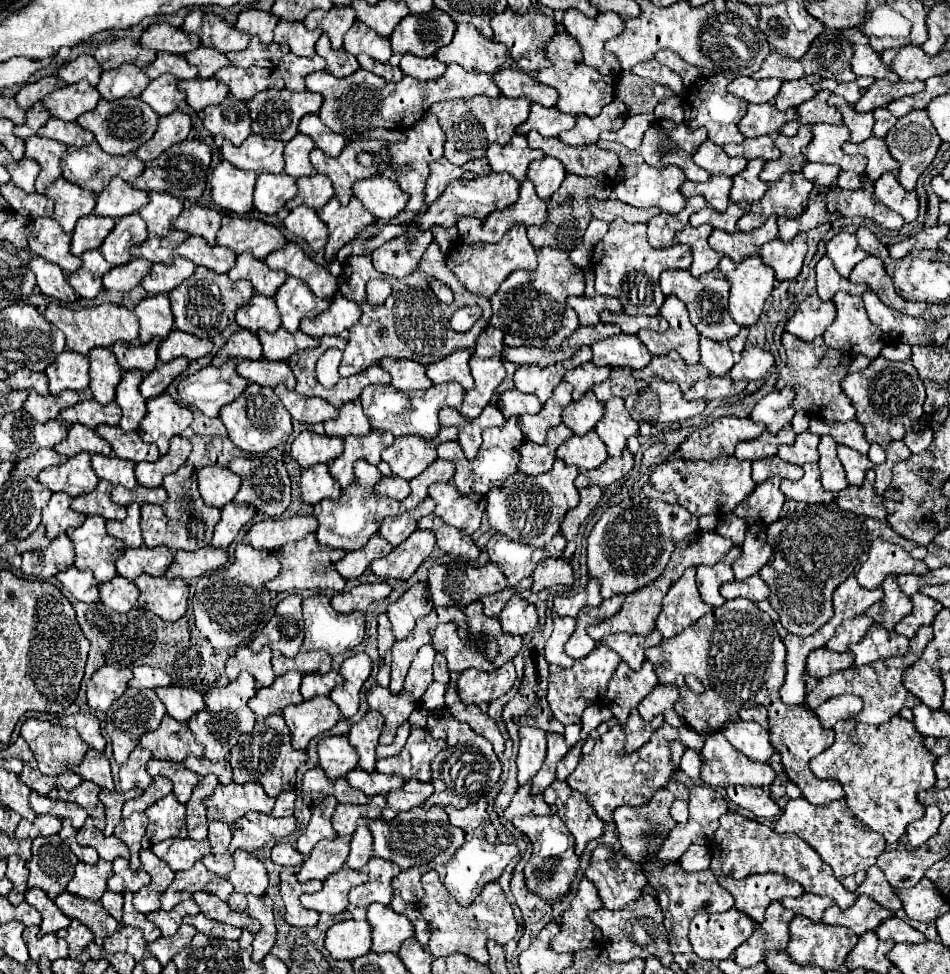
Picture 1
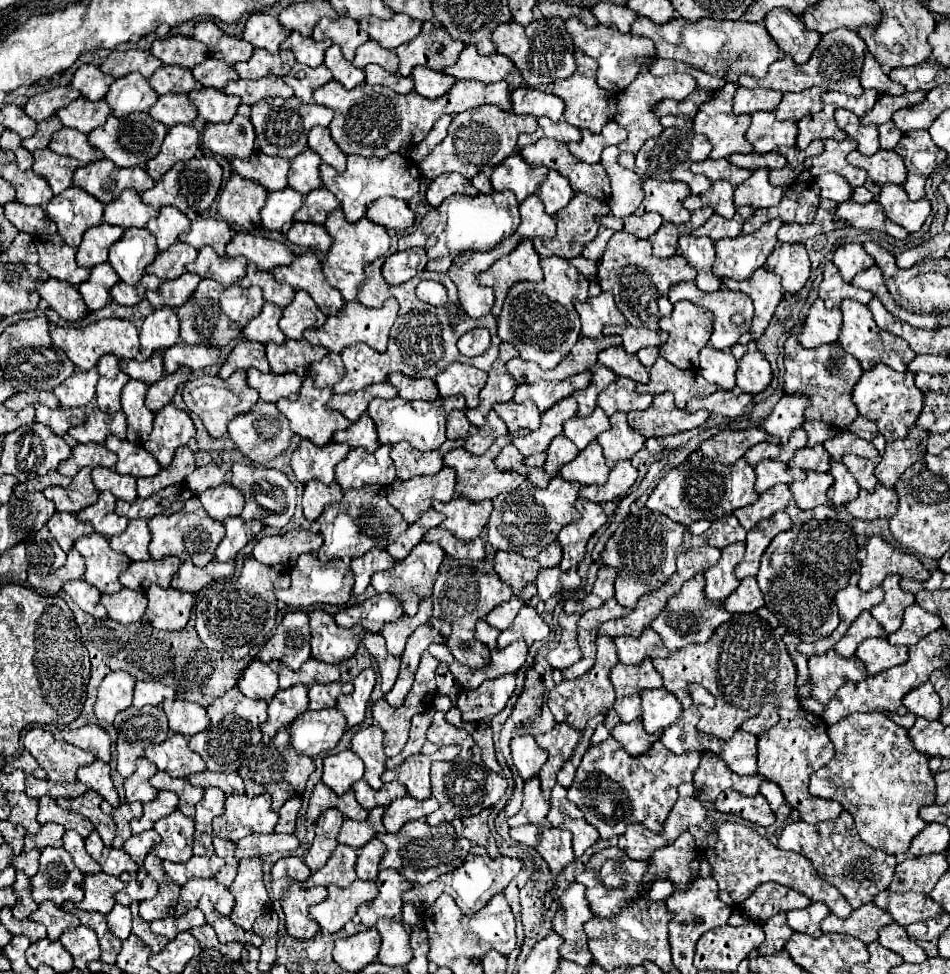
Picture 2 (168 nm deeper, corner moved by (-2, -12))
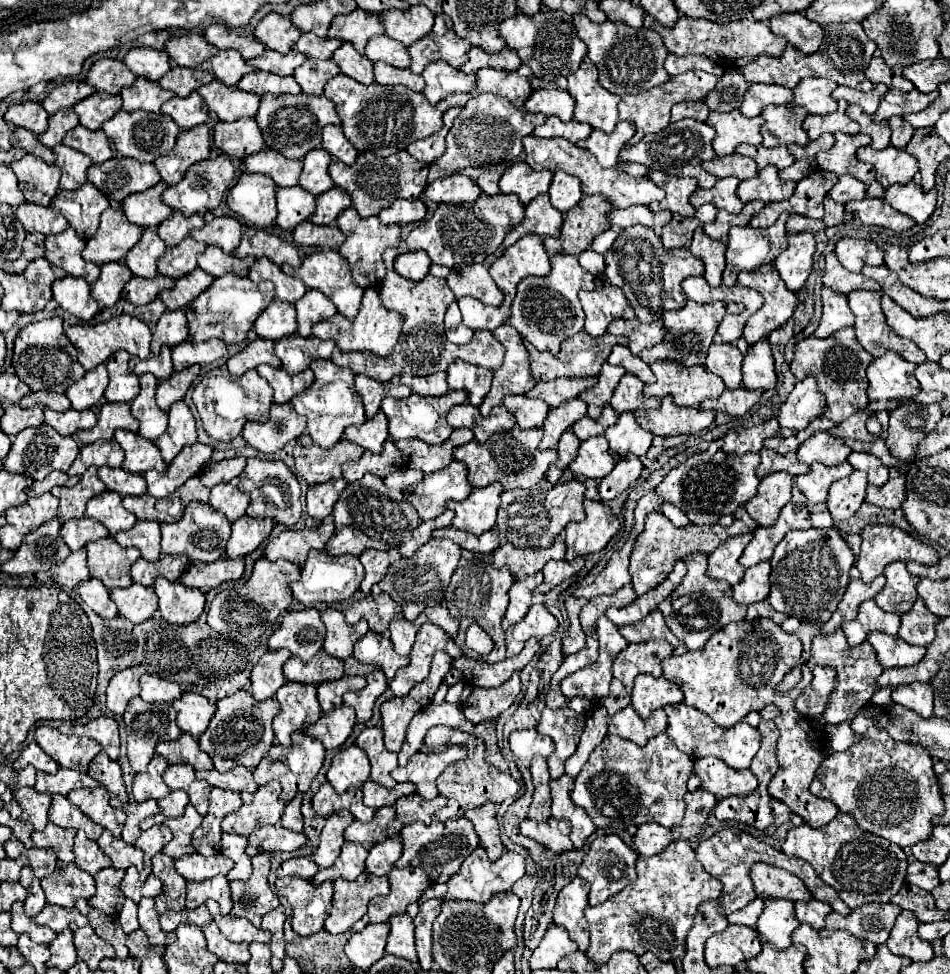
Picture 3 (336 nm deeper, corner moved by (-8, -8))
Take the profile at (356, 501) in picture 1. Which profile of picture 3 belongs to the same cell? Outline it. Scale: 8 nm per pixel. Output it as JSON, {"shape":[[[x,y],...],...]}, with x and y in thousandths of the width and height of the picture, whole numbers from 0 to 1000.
{"shape":[[[391,487],[382,489],[376,495],[365,497],[365,501],[359,505],[351,522],[351,534],[353,534],[353,548],[342,561],[342,567],[348,571],[359,571],[359,569],[378,571],[386,563],[395,565],[418,563],[420,559],[433,554],[433,546],[443,538],[437,522],[428,517],[424,507],[420,503],[407,501],[401,491]]]}

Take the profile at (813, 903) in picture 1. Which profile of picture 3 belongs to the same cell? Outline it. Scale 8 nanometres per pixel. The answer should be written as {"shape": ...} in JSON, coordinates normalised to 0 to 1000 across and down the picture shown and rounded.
{"shape":[[[852,924],[852,926],[837,926],[837,940],[843,949],[852,949],[858,955],[868,953],[868,940],[875,936],[871,926]]]}

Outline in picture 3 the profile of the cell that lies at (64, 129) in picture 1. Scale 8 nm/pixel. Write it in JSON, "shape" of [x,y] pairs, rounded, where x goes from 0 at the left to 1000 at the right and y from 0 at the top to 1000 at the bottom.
{"shape":[[[79,129],[77,133],[71,136],[71,140],[66,142],[66,148],[92,158],[98,166],[113,166],[121,162],[121,152],[117,150],[117,146],[106,133],[98,136],[94,131]]]}

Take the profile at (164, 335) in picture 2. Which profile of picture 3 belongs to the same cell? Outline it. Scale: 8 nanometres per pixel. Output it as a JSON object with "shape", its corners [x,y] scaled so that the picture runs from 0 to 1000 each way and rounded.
{"shape":[[[174,318],[161,339],[159,361],[165,366],[169,355],[186,355],[197,349],[197,333],[193,318]]]}

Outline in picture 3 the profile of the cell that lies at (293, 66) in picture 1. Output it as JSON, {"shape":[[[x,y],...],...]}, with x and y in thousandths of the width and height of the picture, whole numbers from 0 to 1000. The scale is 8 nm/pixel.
{"shape":[[[325,60],[321,66],[317,66],[311,72],[311,82],[317,86],[321,97],[329,97],[329,99],[338,99],[340,97],[340,88],[346,80],[351,80],[353,76],[357,76],[357,68],[351,62],[338,64],[338,62],[329,62]]]}

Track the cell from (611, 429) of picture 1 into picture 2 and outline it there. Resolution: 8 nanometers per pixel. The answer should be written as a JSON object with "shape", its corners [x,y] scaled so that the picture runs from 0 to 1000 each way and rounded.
{"shape":[[[649,423],[643,427],[643,439],[631,446],[631,456],[637,466],[637,476],[645,480],[654,472],[666,470],[679,456],[679,448],[668,444],[662,435],[656,423]]]}

